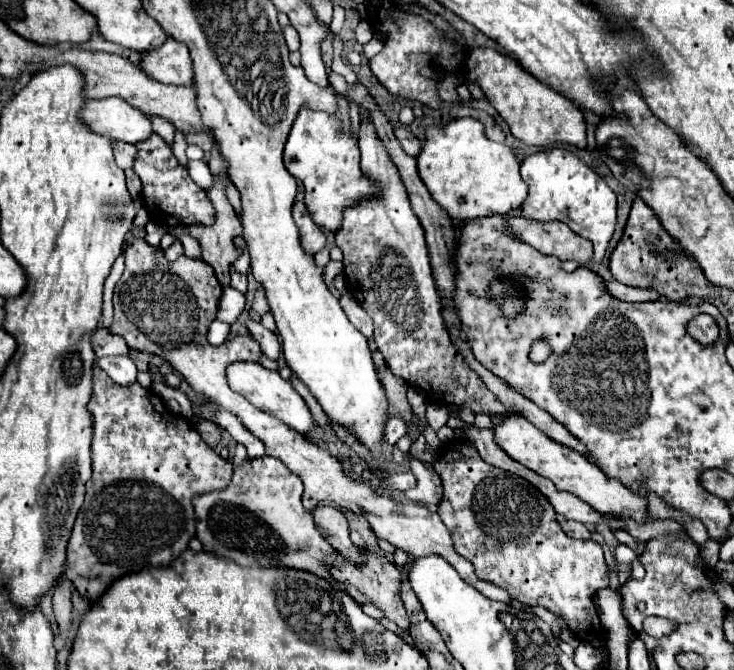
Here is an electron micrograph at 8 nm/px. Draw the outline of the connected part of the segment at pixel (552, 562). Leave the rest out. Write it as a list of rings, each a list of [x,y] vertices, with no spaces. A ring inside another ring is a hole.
[[[462,444],[460,460],[436,462],[434,470],[440,474],[444,486],[444,498],[438,506],[438,514],[450,530],[454,550],[474,564],[476,576],[484,582],[492,582],[508,590],[510,596],[522,604],[548,608],[568,624],[580,642],[592,644],[598,650],[606,650],[606,632],[602,630],[596,606],[592,602],[594,592],[608,586],[608,568],[604,562],[602,546],[594,540],[578,542],[566,536],[556,522],[552,504],[544,494],[540,494],[540,490],[530,486],[530,482],[524,478],[482,462],[474,446]]]

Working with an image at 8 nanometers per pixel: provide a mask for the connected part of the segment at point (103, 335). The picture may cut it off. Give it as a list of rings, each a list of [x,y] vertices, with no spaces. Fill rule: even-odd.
[[[100,328],[98,332],[94,332],[92,336],[92,344],[96,350],[96,356],[112,356],[112,354],[130,354],[130,348],[126,346],[126,342],[122,342],[122,338],[118,338],[116,334],[110,334],[106,328]]]

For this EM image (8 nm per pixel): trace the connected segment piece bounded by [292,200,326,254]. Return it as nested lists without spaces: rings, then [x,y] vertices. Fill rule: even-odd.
[[[296,200],[294,208],[292,208],[292,216],[296,226],[300,228],[300,238],[302,238],[302,248],[310,254],[316,254],[318,250],[322,250],[326,246],[326,236],[322,232],[320,226],[314,224],[314,220],[310,218],[304,202]]]

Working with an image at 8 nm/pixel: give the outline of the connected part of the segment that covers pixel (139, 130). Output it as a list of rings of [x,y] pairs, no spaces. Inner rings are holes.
[[[122,98],[86,100],[80,120],[96,134],[130,144],[146,140],[152,134],[150,120]]]

